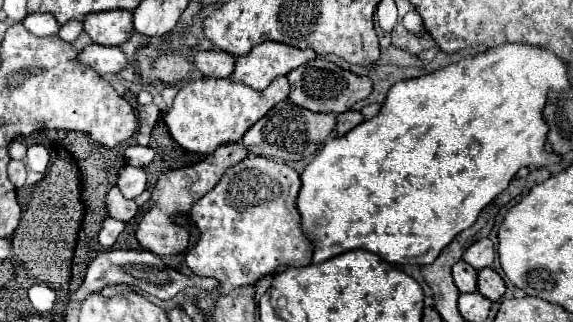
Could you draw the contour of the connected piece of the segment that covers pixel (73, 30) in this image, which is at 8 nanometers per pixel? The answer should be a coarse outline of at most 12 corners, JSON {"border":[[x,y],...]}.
{"border":[[70,19],[58,37],[72,43],[82,33],[82,23]]}

